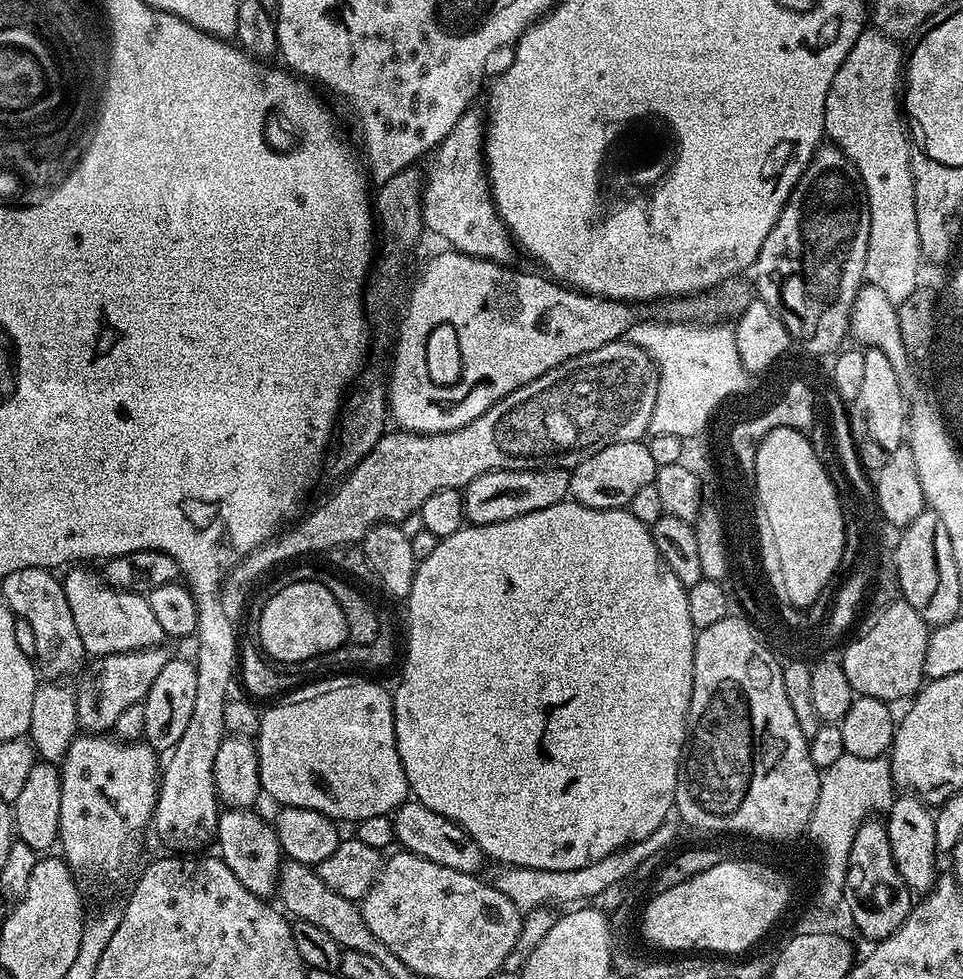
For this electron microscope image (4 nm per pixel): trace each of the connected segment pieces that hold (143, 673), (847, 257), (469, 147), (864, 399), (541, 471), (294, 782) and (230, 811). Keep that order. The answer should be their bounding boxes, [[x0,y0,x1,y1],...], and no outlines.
[[75,646,170,734],[754,142,869,353],[420,106,518,266],[847,347,906,469],[463,468,570,524],[260,680,410,822],[215,808,282,898]]

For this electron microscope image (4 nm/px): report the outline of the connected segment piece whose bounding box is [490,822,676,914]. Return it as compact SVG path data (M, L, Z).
M666 822L654 830L646 838L642 838L637 844L629 844L627 848L619 848L616 852L606 854L606 858L598 858L598 862L590 862L590 866L582 866L578 870L538 870L537 868L514 868L511 866L493 867L490 883L521 913L527 914L536 908L549 906L576 906L581 902L595 901L602 890L614 886L614 882L624 882L624 879L638 866L649 863L654 857L667 846L676 836L676 828L672 822Z

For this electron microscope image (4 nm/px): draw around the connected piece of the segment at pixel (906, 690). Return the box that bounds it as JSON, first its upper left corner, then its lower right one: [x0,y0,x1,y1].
[842,598,930,702]

